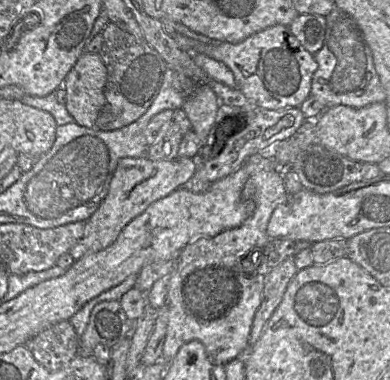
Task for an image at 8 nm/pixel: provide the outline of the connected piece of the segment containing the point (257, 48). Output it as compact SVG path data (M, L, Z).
M274 25L259 31L241 42L223 42L219 45L206 44L182 34L176 34L174 40L179 47L188 52L203 53L217 61L226 64L234 74L237 88L255 105L266 109L283 109L300 107L311 94L312 77L318 63L313 54L307 51L292 34L290 28L284 25Z

